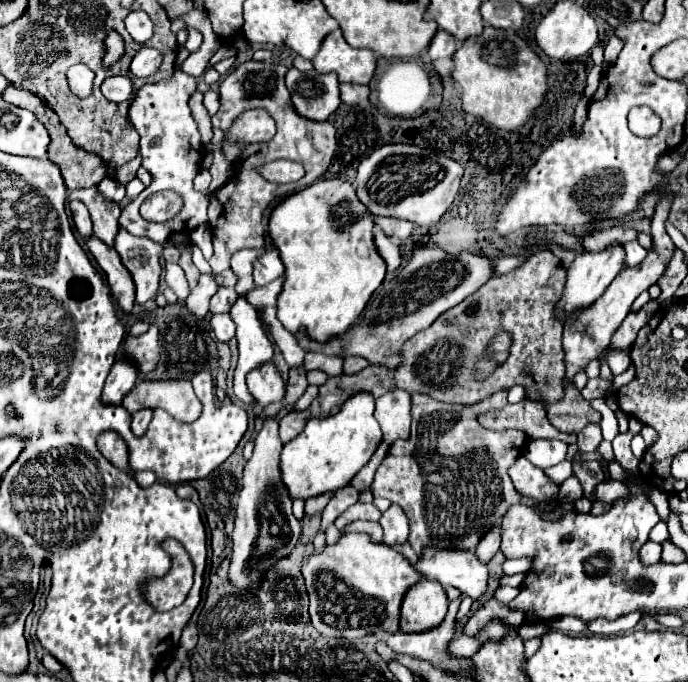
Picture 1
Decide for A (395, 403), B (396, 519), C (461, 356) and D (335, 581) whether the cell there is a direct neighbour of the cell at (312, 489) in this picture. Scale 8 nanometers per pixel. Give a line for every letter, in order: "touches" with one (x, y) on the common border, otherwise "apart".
A: touches (376, 420)
B: apart
C: touches (350, 396)
D: apart

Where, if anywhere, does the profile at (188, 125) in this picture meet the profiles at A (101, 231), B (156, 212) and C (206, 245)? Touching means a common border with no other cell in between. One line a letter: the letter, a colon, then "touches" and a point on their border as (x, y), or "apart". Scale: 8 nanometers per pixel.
A: touches (119, 217)
B: touches (159, 191)
C: touches (198, 228)

